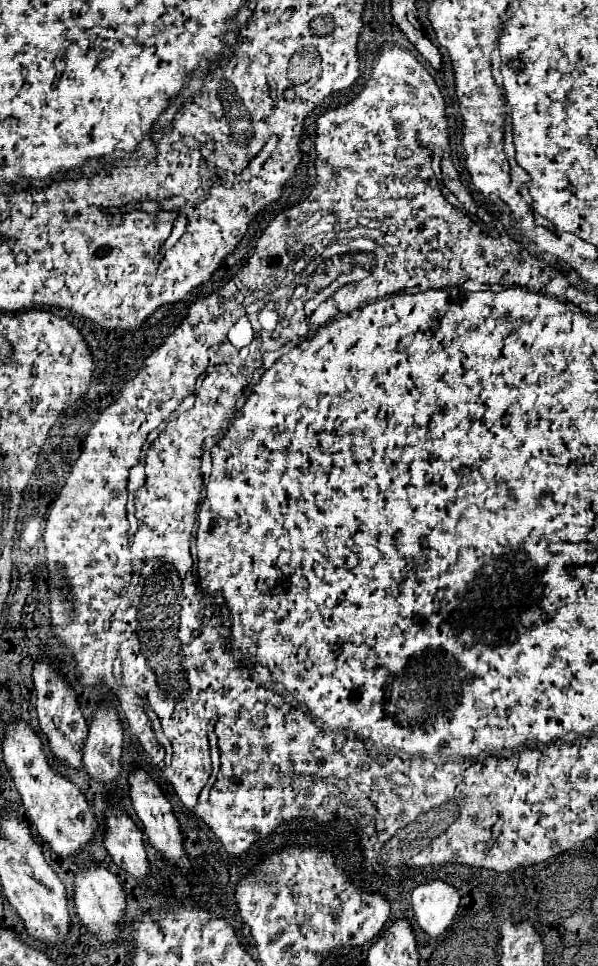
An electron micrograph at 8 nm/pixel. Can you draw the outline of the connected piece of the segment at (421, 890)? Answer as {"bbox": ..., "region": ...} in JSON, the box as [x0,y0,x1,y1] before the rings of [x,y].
{"bbox":[411,881,459,937],"region":[[[429,881],[413,889],[411,905],[419,929],[427,937],[439,937],[451,927],[455,919],[459,893],[455,887],[443,881]]]}

